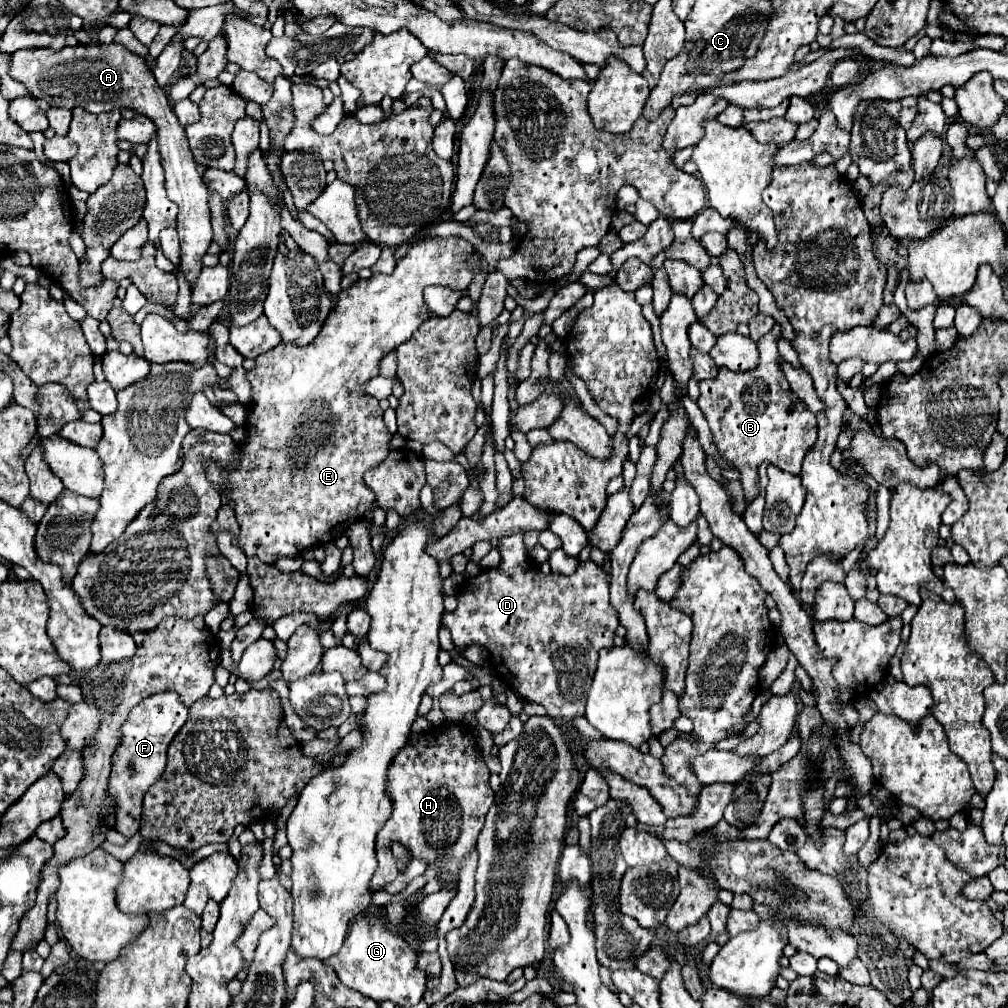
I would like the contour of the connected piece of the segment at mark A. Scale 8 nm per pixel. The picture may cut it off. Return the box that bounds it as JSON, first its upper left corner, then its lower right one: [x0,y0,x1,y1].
[12,44,212,288]

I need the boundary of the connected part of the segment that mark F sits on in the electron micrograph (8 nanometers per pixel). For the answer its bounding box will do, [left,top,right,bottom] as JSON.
[110,692,188,838]

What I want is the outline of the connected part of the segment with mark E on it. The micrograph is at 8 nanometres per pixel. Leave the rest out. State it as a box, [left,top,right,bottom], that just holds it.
[202,236,474,564]

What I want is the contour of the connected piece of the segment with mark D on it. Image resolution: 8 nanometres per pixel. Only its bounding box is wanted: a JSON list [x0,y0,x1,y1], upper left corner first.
[444,534,618,722]

